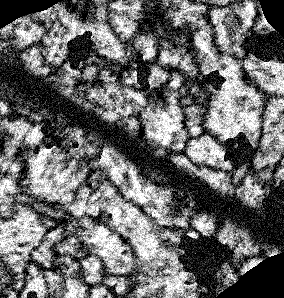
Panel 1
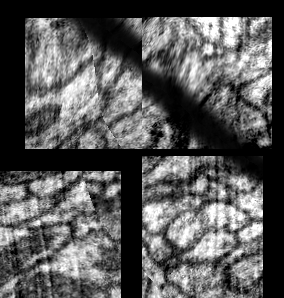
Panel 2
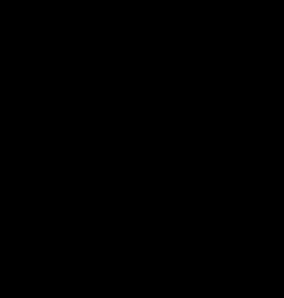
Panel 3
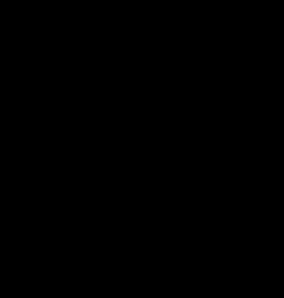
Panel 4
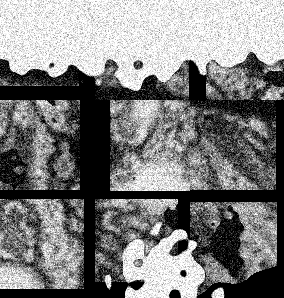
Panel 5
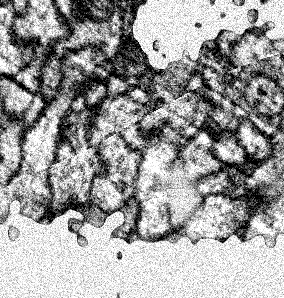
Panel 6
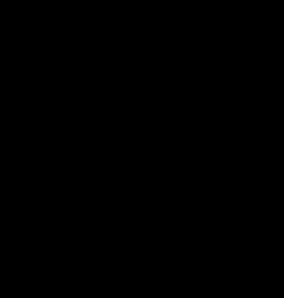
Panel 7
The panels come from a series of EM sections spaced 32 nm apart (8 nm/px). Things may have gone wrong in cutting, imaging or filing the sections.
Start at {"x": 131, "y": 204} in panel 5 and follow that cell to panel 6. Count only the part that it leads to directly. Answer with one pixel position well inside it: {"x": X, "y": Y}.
{"x": 257, "y": 143}

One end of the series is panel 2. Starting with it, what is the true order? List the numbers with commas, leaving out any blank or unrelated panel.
2, 6, 1, 5

